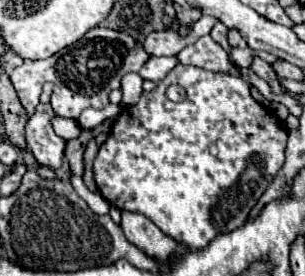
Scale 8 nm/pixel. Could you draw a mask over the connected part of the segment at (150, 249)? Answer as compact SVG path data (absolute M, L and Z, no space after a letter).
M121 211L121 227L125 237L153 259L169 259L169 255L177 249L177 241L167 237L149 217L141 213Z

